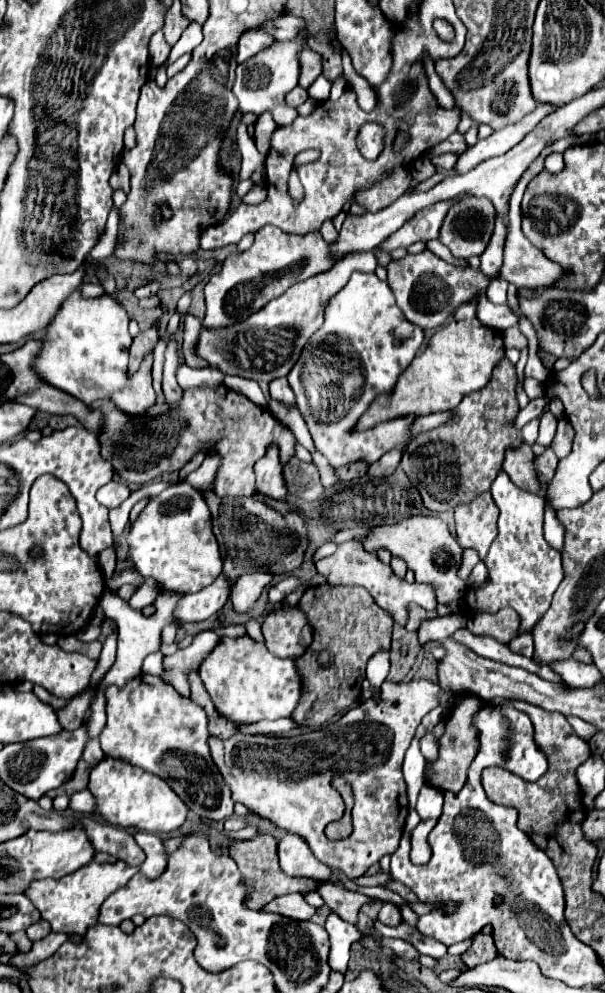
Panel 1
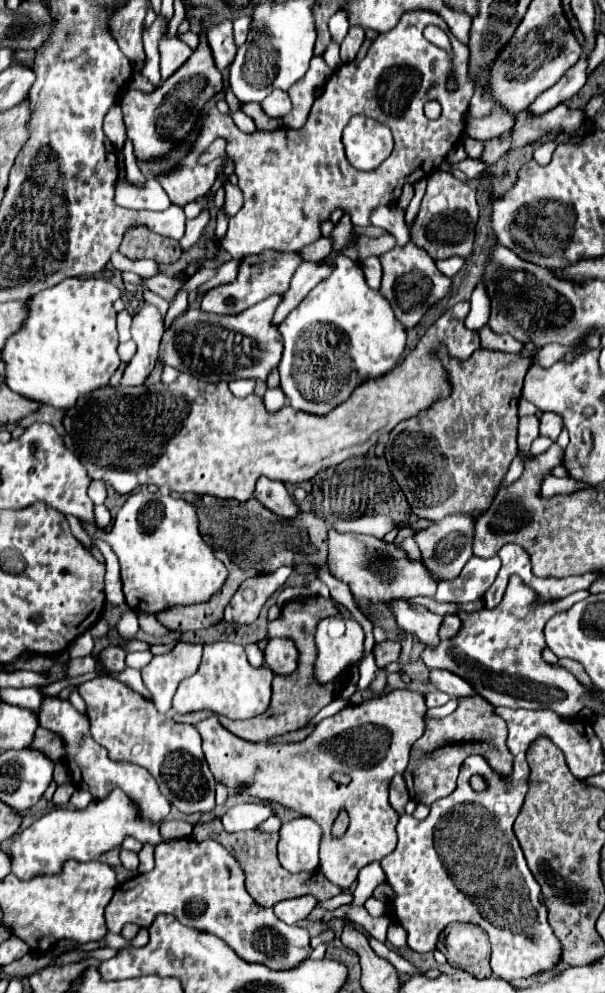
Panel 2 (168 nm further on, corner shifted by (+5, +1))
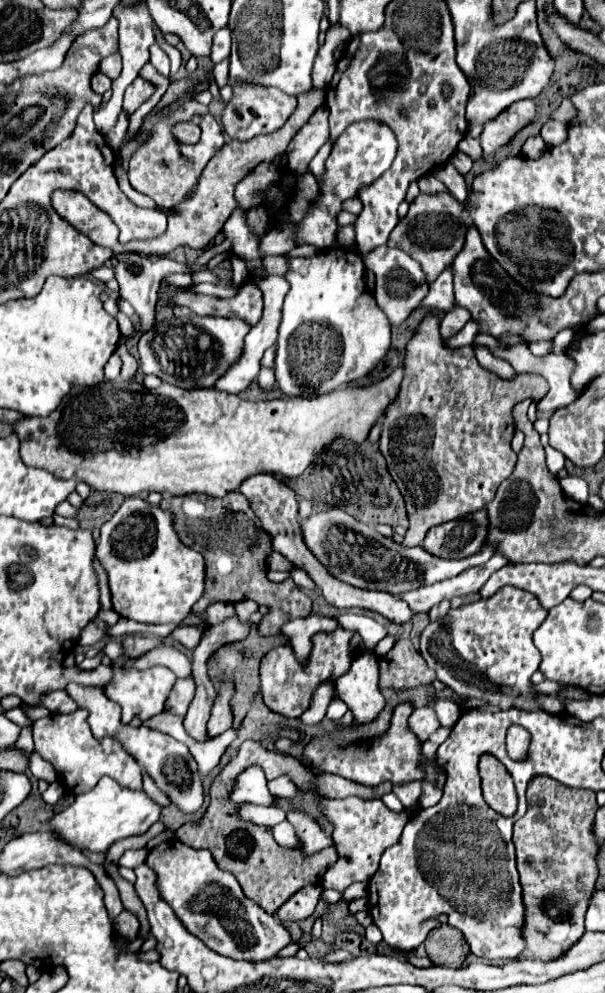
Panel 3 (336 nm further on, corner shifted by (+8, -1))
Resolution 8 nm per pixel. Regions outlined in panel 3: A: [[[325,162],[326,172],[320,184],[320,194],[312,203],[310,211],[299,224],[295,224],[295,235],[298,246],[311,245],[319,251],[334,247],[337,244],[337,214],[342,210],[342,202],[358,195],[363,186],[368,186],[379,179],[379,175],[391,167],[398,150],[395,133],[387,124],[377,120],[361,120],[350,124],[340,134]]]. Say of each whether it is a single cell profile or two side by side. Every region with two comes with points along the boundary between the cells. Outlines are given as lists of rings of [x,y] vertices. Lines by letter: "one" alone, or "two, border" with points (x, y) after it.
A: one

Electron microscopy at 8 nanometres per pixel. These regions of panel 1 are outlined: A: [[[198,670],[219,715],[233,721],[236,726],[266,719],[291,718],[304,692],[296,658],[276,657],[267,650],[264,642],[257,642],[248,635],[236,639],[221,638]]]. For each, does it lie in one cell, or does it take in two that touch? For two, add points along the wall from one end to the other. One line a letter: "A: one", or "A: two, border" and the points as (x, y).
A: one

